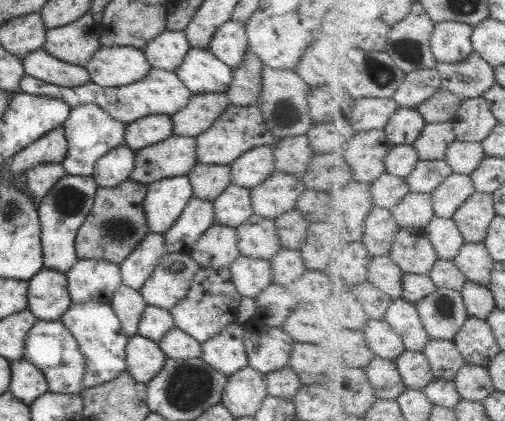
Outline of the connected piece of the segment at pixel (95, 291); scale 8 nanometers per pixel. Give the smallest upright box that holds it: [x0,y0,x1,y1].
[65,259,121,304]

